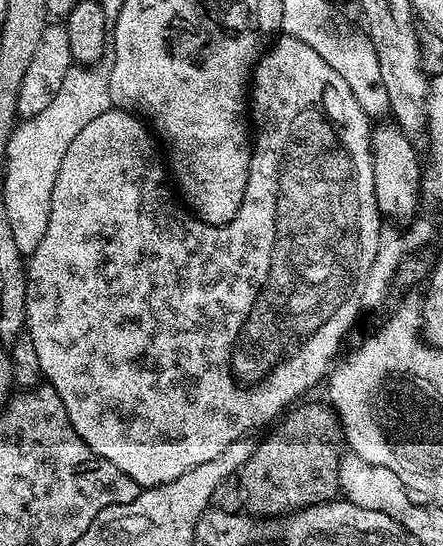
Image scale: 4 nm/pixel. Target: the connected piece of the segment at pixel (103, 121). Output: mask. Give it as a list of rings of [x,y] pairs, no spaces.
[[[282,34],[267,47],[258,63],[254,65],[248,96],[252,101],[252,124],[253,127],[254,124],[258,127],[258,136],[256,132],[256,143],[250,153],[248,186],[244,190],[244,202],[240,202],[240,210],[236,210],[236,218],[232,218],[232,222],[227,224],[205,224],[193,212],[183,207],[175,189],[168,183],[168,168],[163,157],[162,160],[158,157],[159,145],[156,143],[151,129],[135,113],[124,112],[120,108],[111,107],[109,112],[100,114],[100,118],[92,118],[92,122],[88,122],[88,126],[84,126],[84,130],[80,130],[80,134],[76,134],[76,139],[68,146],[68,150],[60,162],[60,174],[56,174],[56,186],[52,186],[52,210],[48,214],[48,230],[44,234],[43,240],[40,241],[40,246],[36,246],[36,250],[29,256],[26,264],[26,318],[24,328],[36,346],[36,355],[40,358],[40,370],[45,383],[52,385],[60,398],[60,402],[64,402],[64,410],[68,414],[76,434],[80,438],[84,438],[84,442],[88,442],[88,446],[92,446],[92,450],[96,454],[100,454],[100,458],[108,458],[108,462],[112,462],[112,466],[116,466],[116,470],[124,470],[124,474],[128,474],[128,478],[132,478],[132,482],[136,482],[139,489],[155,488],[164,482],[172,482],[176,478],[180,478],[180,474],[188,474],[188,470],[196,470],[196,466],[204,466],[204,462],[212,462],[212,458],[216,458],[216,454],[224,454],[224,450],[228,450],[228,446],[232,446],[232,442],[249,437],[253,428],[258,428],[261,424],[268,423],[267,425],[269,425],[271,422],[277,421],[291,405],[305,397],[302,395],[322,375],[323,379],[331,371],[332,365],[339,355],[339,353],[337,354],[338,347],[341,346],[346,331],[353,326],[354,319],[357,318],[362,304],[364,305],[366,279],[372,270],[372,262],[376,258],[378,248],[384,239],[384,233],[382,233],[384,217],[378,210],[376,190],[374,189],[374,175],[372,174],[372,150],[370,149],[372,120],[371,117],[364,114],[364,110],[360,110],[360,102],[356,102],[356,98],[352,98],[352,90],[348,90],[348,82],[344,82],[344,78],[340,78],[340,74],[336,74],[336,70],[332,70],[332,66],[328,66],[328,62],[324,62],[324,58],[320,58],[320,54],[316,54],[316,50],[312,50],[312,46]]]

